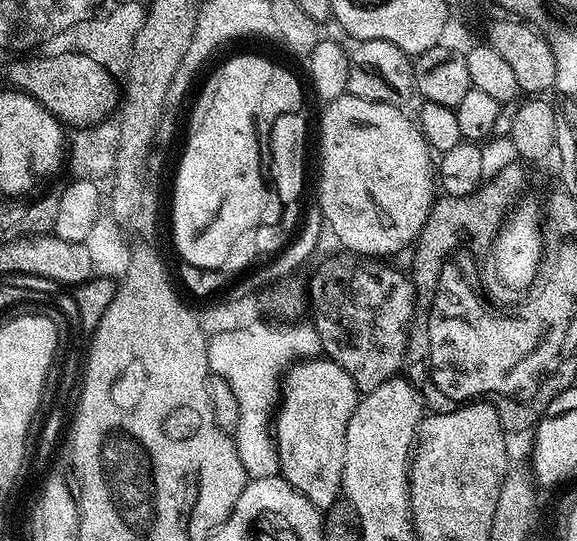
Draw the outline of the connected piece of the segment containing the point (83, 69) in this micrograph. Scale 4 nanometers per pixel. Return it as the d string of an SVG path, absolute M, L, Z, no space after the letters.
M81 53L61 56L34 56L13 64L9 83L19 91L34 97L50 110L62 124L73 129L96 126L118 108L120 86L110 69Z

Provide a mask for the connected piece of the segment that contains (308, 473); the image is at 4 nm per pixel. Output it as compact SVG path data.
M327 358L294 364L282 380L282 399L274 416L279 475L321 510L327 510L342 496L346 426L354 414L357 399L350 374Z

